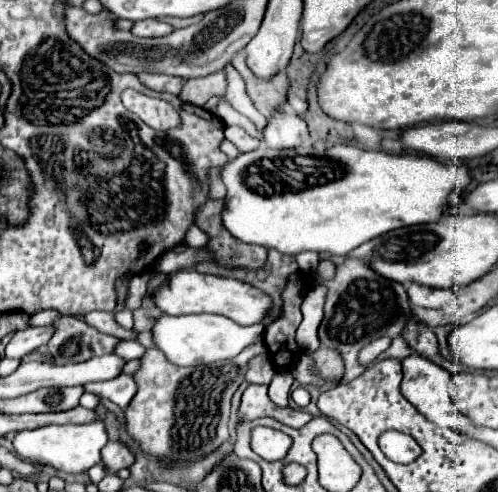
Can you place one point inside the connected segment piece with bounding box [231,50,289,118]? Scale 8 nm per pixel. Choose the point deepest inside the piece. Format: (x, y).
(265, 94)

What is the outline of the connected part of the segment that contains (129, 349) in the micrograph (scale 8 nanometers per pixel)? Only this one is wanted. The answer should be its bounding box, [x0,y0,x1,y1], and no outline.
[115,340,147,360]

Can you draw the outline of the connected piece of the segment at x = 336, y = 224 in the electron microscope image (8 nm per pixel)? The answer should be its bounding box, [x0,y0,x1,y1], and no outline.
[221,144,471,256]

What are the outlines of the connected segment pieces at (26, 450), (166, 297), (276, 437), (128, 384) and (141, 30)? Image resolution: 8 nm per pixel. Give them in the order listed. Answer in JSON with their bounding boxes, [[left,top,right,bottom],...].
[[13,420,107,474],[153,270,273,326],[251,426,291,462],[84,374,137,409],[131,20,173,38]]

